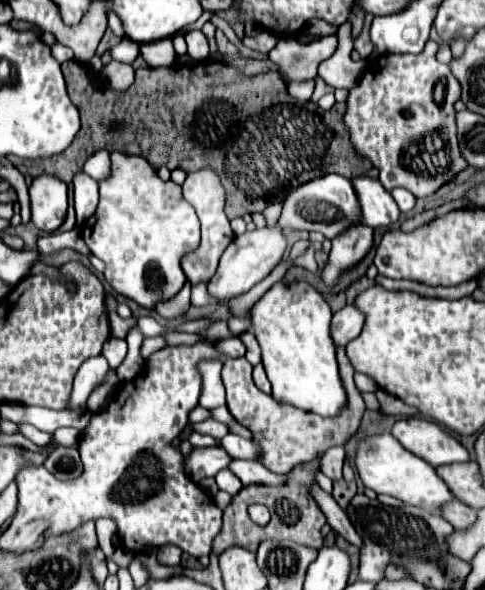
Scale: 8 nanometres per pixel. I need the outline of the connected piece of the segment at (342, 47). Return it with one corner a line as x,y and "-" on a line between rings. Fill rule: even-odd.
343,24
339,28
339,48
335,50
335,54
331,58
327,58
327,60
323,60
323,64
319,64
319,76
329,86
351,90
359,82
361,72
367,66
367,60
353,62
351,50
353,50
351,28
349,28
349,24

